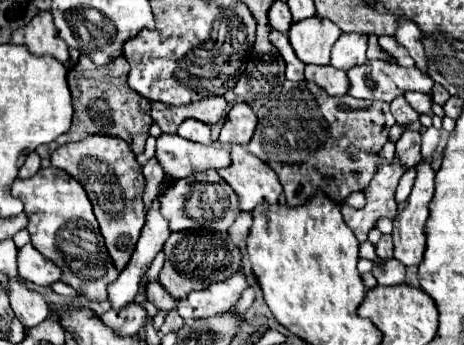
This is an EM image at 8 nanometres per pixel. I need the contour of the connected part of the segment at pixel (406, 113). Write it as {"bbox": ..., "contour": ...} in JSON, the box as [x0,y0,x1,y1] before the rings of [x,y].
{"bbox":[390,96,420,128],"contour":[[[398,96],[390,106],[392,106],[392,114],[394,114],[396,122],[398,122],[402,128],[406,128],[408,124],[412,124],[412,122],[418,120],[418,116],[420,116],[402,96]]]}

